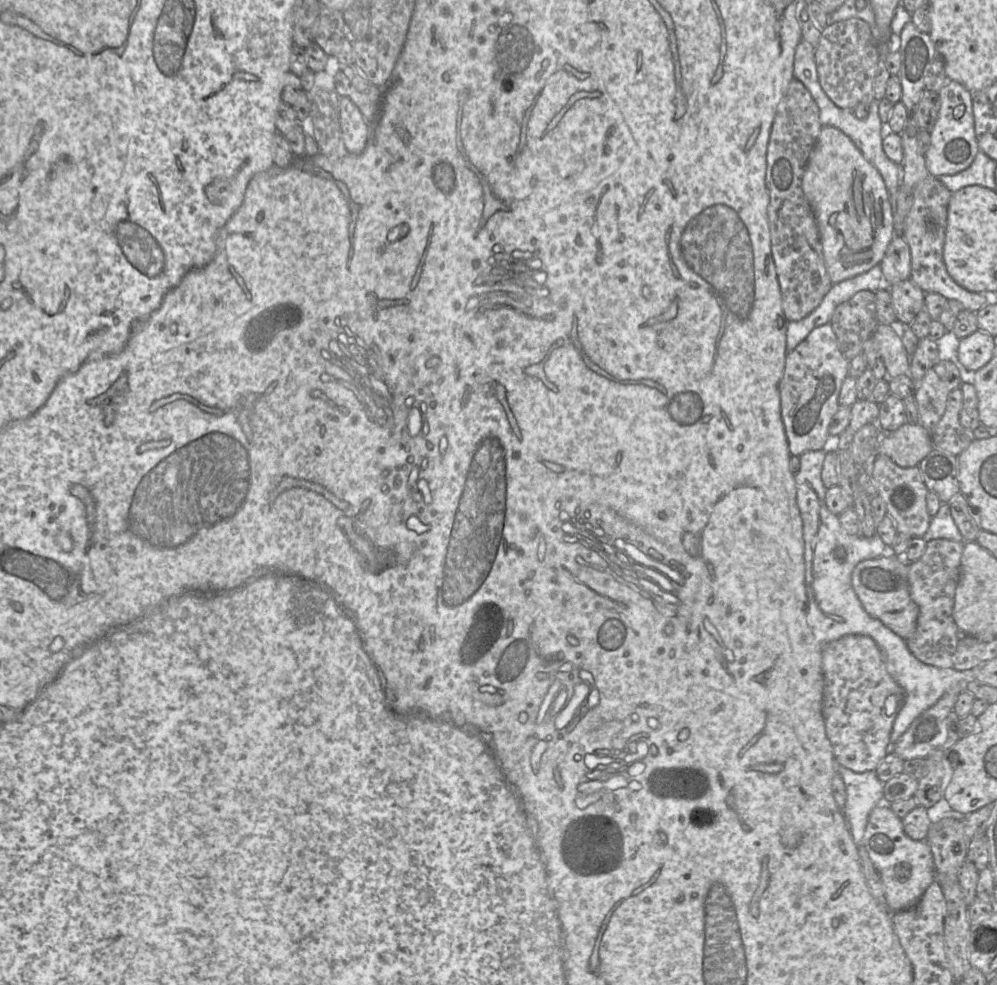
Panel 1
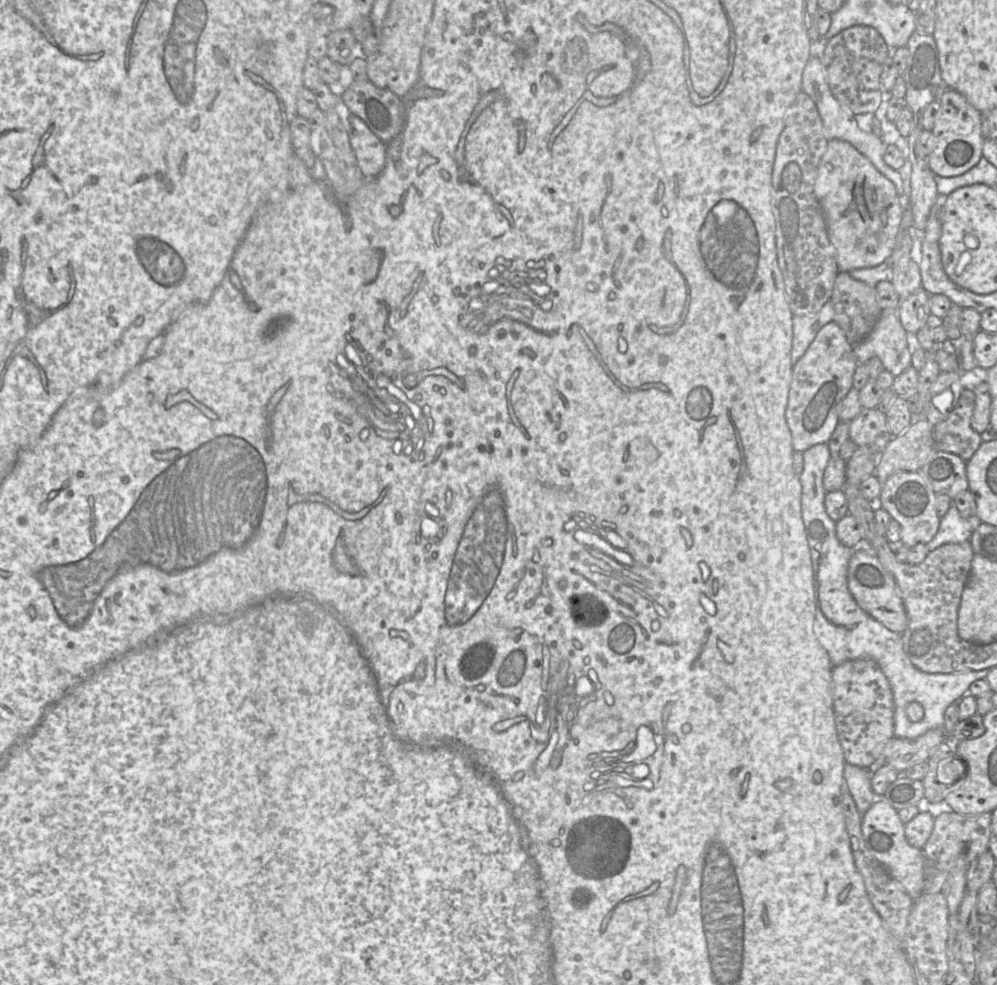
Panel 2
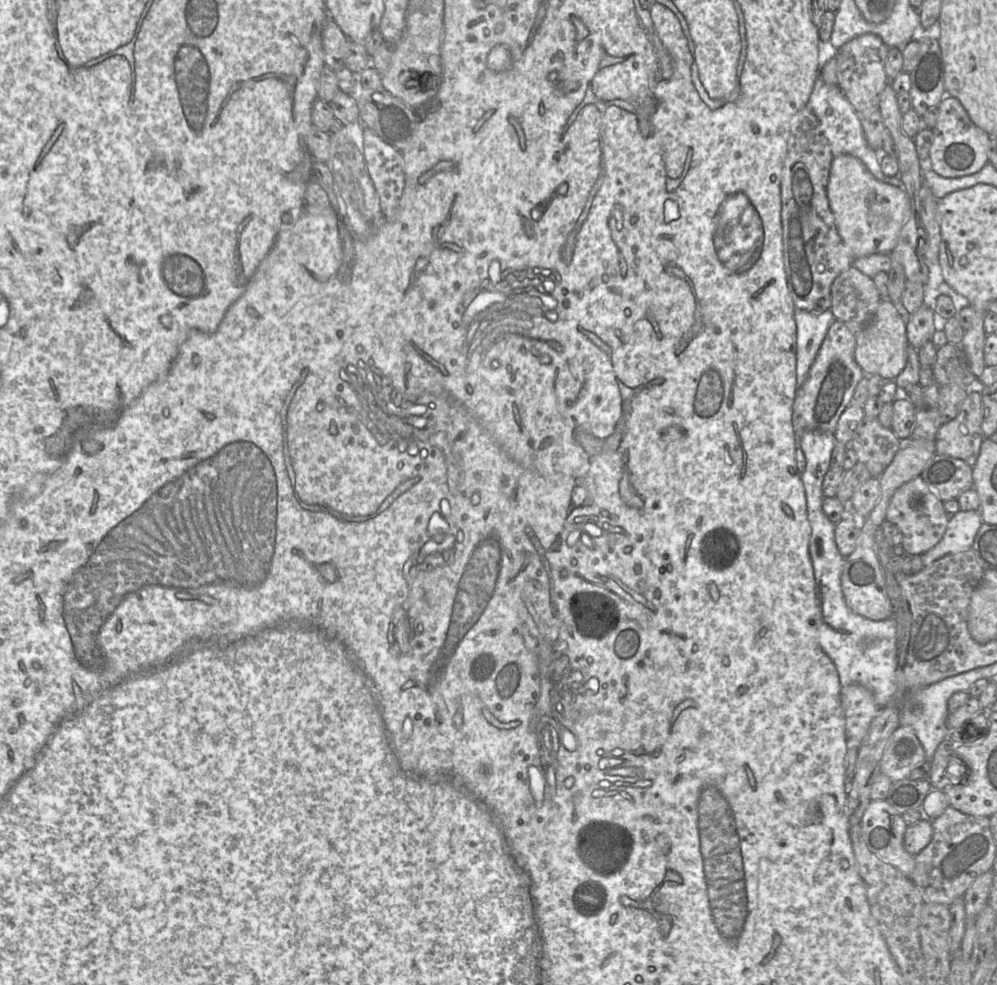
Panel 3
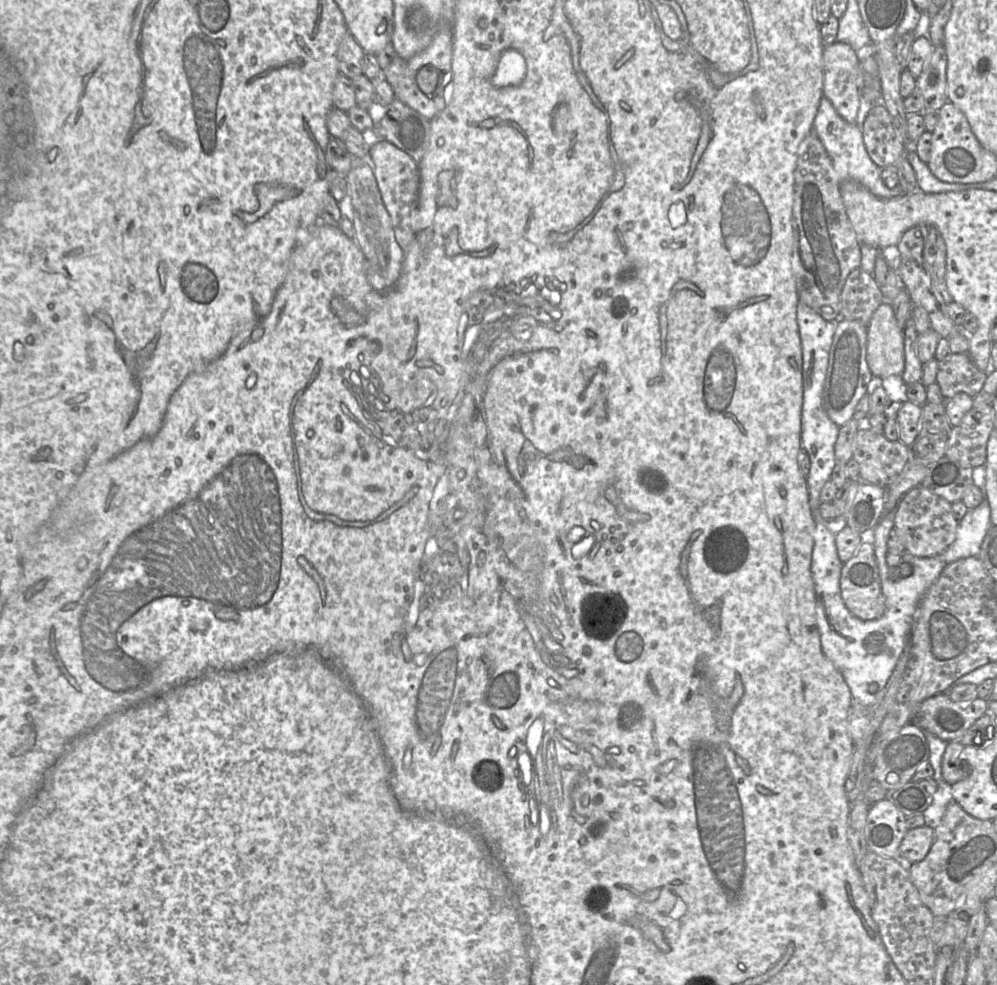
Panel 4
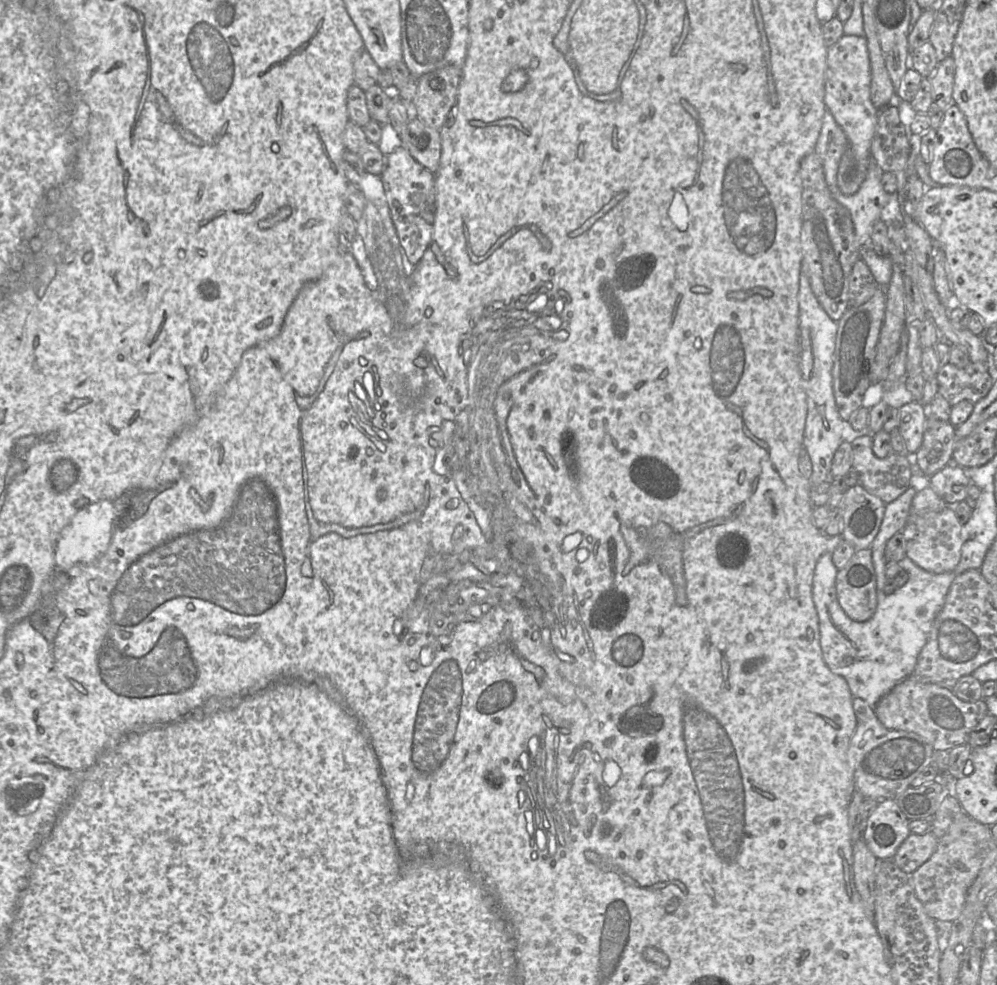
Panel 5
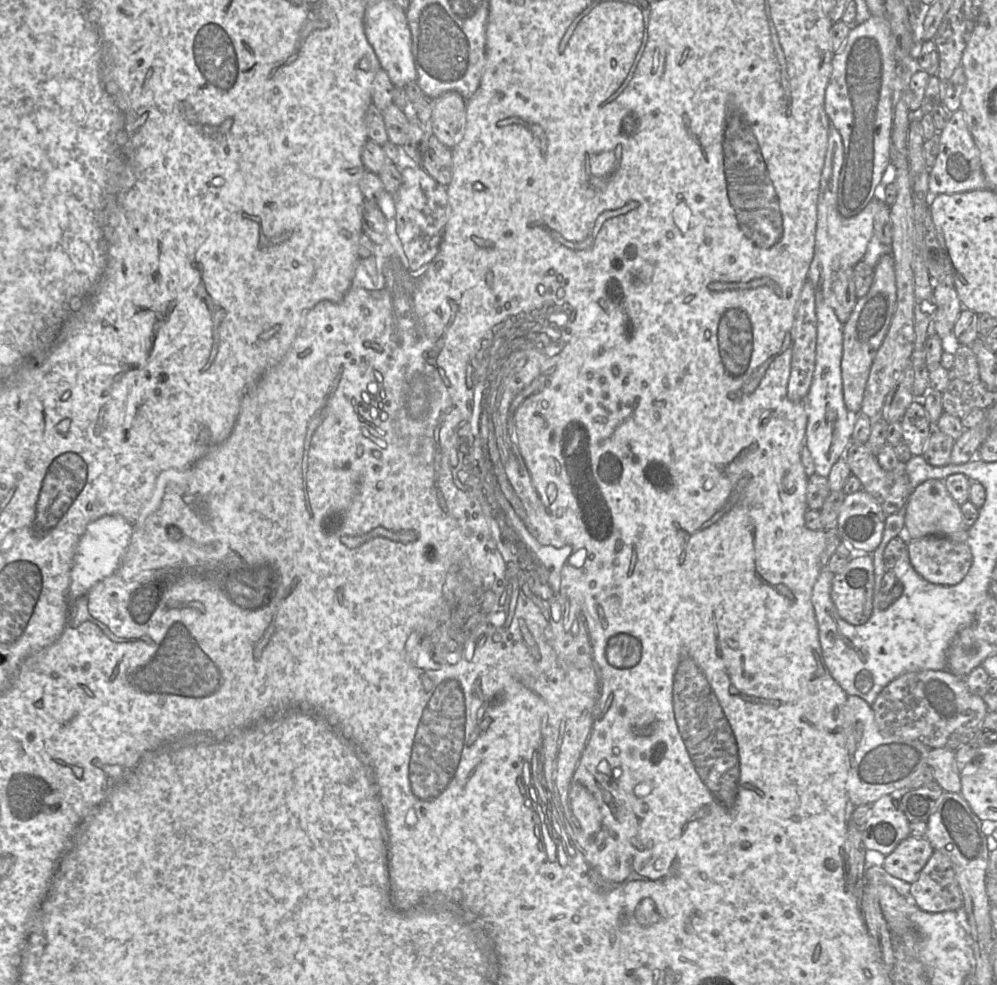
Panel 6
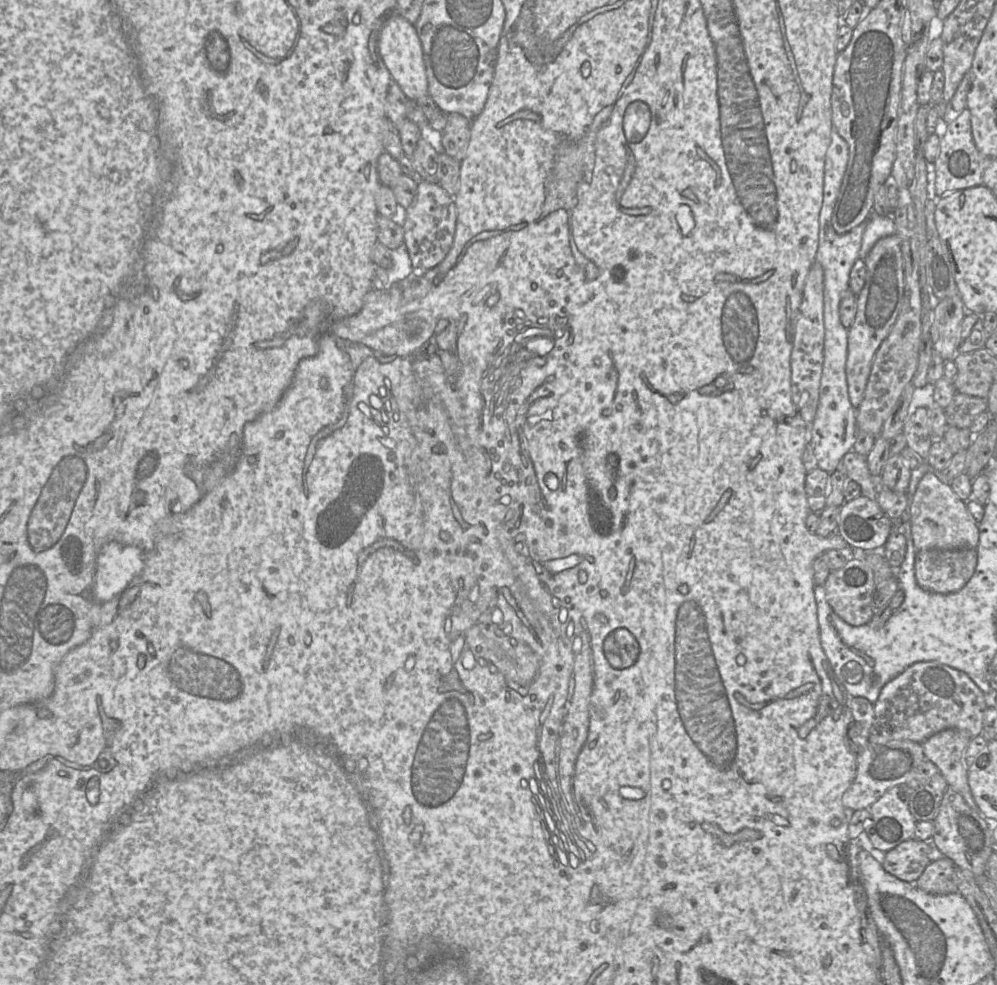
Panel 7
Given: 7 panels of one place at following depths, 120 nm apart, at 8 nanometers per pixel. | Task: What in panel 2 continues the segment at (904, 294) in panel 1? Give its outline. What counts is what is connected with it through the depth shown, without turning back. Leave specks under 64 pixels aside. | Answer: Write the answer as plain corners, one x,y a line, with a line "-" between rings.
919,288
900,301
897,315
909,335
915,335
929,322
937,322
933,321
930,314
929,297
930,295
923,288

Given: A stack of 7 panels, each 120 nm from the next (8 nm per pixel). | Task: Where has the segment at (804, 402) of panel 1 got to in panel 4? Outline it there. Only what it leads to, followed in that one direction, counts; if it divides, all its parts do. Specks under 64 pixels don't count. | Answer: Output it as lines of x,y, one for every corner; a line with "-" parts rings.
838,318
829,352
829,362
823,388
823,407
828,417
839,427
853,418
854,409
867,394
872,373
866,361
867,326
856,320

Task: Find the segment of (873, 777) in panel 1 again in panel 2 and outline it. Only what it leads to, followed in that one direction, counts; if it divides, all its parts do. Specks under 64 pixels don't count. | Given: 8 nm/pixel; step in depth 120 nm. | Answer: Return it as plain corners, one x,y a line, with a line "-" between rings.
848,763
844,766
844,789
851,794
861,816
874,802
886,800
884,795
874,793
869,770

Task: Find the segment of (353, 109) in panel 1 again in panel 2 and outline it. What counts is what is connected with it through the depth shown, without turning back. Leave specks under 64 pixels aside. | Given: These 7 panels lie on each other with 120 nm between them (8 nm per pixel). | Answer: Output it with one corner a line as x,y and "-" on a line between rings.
349,114
350,144
364,179
377,177
386,163
386,144
357,116

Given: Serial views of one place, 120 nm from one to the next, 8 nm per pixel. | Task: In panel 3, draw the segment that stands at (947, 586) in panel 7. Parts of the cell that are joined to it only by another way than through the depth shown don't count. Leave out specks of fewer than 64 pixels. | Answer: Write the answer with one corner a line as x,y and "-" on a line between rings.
921,476
908,481
895,491
887,508
886,521
896,525
902,532
902,546
906,554
922,555
940,542
950,518
943,503

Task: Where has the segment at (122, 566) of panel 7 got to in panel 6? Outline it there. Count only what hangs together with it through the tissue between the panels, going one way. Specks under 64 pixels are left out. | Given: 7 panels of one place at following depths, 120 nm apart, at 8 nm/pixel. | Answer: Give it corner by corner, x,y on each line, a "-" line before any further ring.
119,515
95,519
81,536
70,572
69,598
82,597
99,581
113,574
119,567
129,545
133,525

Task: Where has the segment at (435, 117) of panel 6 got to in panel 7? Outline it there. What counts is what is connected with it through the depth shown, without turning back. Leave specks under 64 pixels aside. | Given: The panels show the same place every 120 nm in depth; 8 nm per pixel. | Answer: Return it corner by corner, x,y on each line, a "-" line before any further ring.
458,113
447,114
447,123
441,132
444,152
457,161
465,157
471,136
471,122

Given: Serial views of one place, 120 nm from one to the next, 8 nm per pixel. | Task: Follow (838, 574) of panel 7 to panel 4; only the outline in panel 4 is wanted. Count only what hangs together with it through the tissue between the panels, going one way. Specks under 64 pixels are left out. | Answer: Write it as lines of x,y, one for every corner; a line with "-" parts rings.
863,537
857,552
842,566
840,592
847,609
858,619
874,620
885,612
873,543

